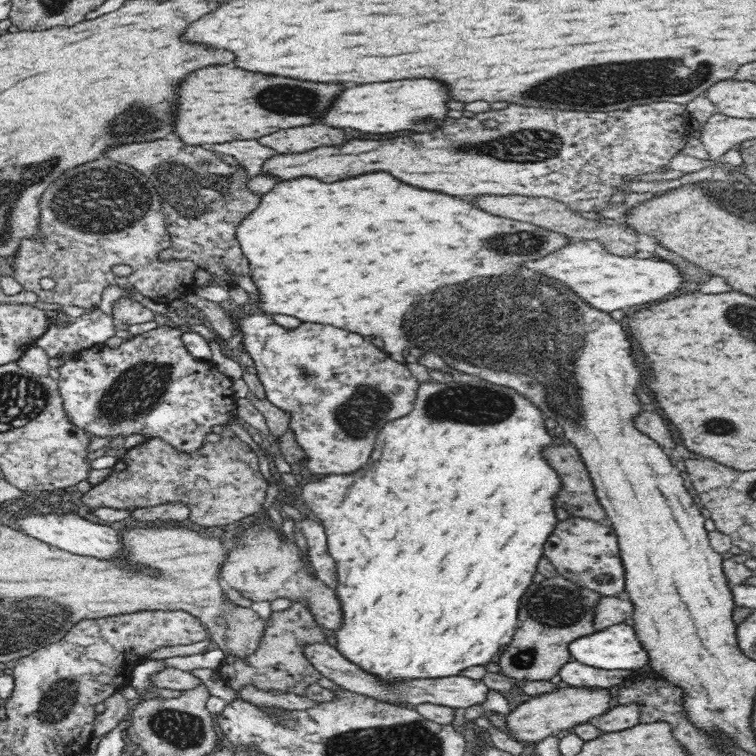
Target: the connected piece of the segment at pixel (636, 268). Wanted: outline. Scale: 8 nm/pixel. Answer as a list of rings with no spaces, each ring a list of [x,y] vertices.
[[[596,239],[572,240],[567,246],[544,256],[542,260],[532,260],[532,264],[526,266],[564,282],[568,289],[574,290],[590,306],[606,312],[654,302],[658,298],[674,294],[684,282],[680,274],[681,265],[654,258],[616,256],[610,254]]]

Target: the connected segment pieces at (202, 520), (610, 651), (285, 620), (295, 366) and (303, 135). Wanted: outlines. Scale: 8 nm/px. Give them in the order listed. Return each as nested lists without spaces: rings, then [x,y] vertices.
[[[152,437],[143,443],[128,449],[112,467],[107,479],[92,486],[79,500],[80,510],[93,511],[100,506],[134,510],[158,506],[176,501],[188,505],[189,519],[194,524],[202,526],[226,526],[260,512],[268,483],[258,469],[258,457],[248,447],[248,444],[239,438],[222,437],[219,442],[205,442],[194,452],[184,453],[172,447],[158,437]]]
[[[614,624],[602,631],[597,631],[592,635],[582,637],[580,640],[574,640],[570,644],[572,659],[576,659],[582,664],[606,671],[620,670],[634,672],[646,665],[649,665],[646,649],[642,648],[636,632],[628,624]]]
[[[292,602],[292,606],[284,612],[273,612],[270,622],[258,644],[258,648],[246,660],[238,656],[227,656],[220,664],[218,676],[235,690],[242,686],[252,685],[260,690],[283,690],[286,693],[296,693],[304,696],[308,686],[316,683],[321,677],[320,672],[308,661],[302,648],[312,642],[326,643],[324,629],[320,627],[314,615],[303,602]]]
[[[264,313],[232,319],[244,334],[244,352],[248,352],[253,360],[267,399],[274,406],[290,413],[288,429],[292,429],[296,442],[306,453],[302,465],[310,475],[356,472],[368,462],[378,432],[384,424],[406,416],[415,407],[416,390],[420,383],[410,373],[406,363],[392,360],[382,349],[366,342],[364,336],[328,324],[310,322],[300,323],[298,328],[286,329]]]
[[[312,124],[306,128],[288,128],[274,132],[270,136],[262,136],[258,142],[281,155],[288,152],[306,152],[318,146],[340,146],[346,144],[348,138],[340,128]]]

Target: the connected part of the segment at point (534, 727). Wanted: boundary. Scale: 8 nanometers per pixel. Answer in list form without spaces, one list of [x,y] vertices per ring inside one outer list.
[[[561,685],[554,692],[530,697],[505,716],[510,738],[519,742],[540,742],[562,731],[571,732],[577,725],[595,721],[611,709],[613,688],[588,689]]]

